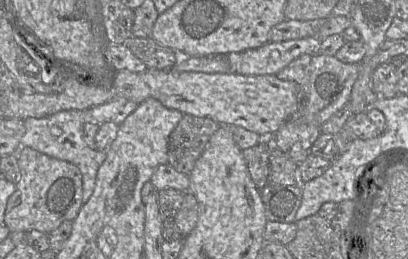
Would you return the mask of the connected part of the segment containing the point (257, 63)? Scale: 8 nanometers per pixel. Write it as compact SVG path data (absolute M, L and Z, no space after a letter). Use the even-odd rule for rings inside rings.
M305 37L282 42L267 42L259 48L241 53L236 73L241 75L276 75L294 59L303 54L315 55L321 40Z

